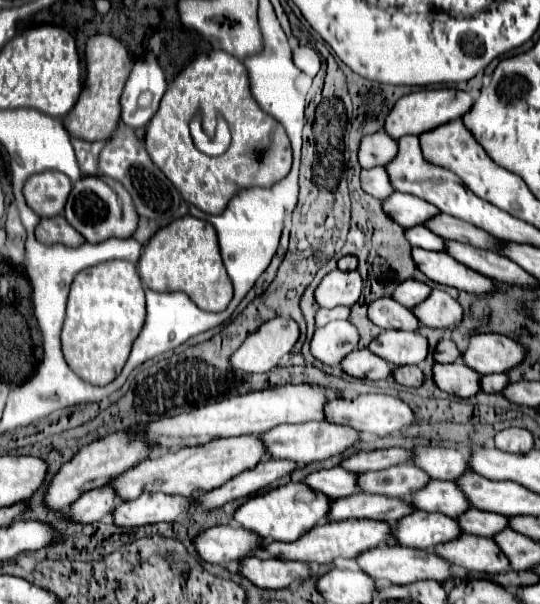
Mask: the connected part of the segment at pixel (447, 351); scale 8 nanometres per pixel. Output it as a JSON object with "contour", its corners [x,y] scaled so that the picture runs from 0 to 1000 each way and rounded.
{"contour":[[[819,561],[804,581],[807,601],[841,601],[852,591],[856,591],[856,581],[844,575],[837,561]]]}

